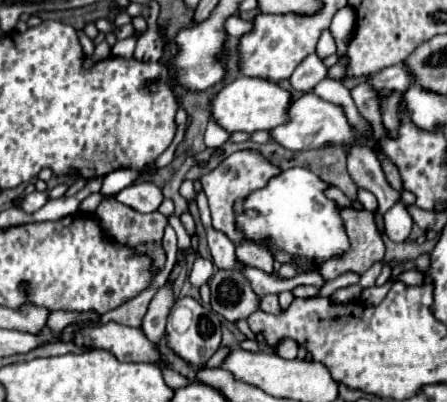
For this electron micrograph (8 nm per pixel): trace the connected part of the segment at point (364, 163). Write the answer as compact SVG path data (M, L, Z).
M351 145L345 151L347 151L349 175L353 177L357 187L371 191L379 201L379 211L375 213L375 217L377 217L379 231L383 231L383 225L381 225L383 223L381 221L383 213L387 209L391 209L399 201L401 193L395 191L387 183L387 179L383 175L383 169L379 165L379 159L377 159L377 155L373 153L371 147L367 147L367 145Z

